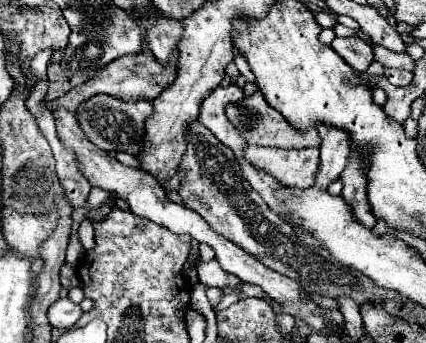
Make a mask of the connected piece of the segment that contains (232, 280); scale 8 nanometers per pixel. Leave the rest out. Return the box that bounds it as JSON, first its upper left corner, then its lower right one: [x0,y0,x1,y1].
[196,259,242,289]

